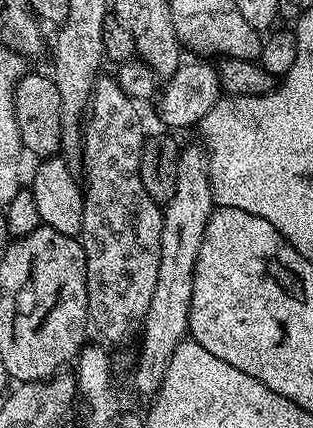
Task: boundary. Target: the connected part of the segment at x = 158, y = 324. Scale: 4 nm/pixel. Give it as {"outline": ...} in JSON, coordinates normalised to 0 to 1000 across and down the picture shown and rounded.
{"outline":[[[591,341],[572,355],[562,449],[521,486],[511,624],[502,629],[498,675],[447,769],[454,797],[422,886],[431,909],[470,928],[502,921],[562,806],[604,776],[623,619],[649,570],[652,535],[690,479],[674,451],[668,364],[642,341],[633,343]]]}

